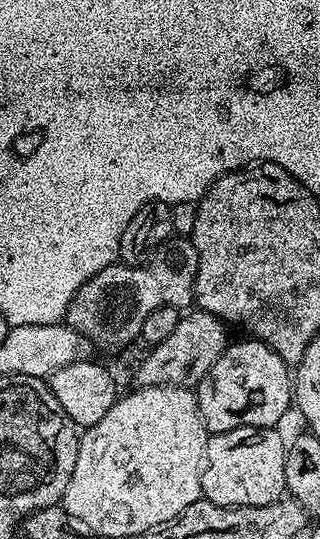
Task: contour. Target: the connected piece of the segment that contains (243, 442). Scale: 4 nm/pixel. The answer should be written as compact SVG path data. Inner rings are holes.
M235 428L229 432L217 432L209 435L208 445L204 451L204 467L200 469L200 491L203 499L214 502L223 508L249 508L250 506L266 506L272 504L275 500L281 499L285 495L284 484L284 455L286 449L286 440L279 436L276 428Z

